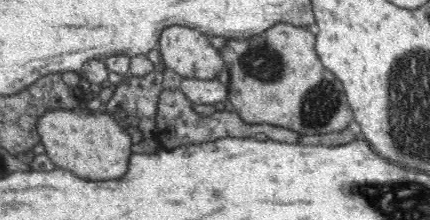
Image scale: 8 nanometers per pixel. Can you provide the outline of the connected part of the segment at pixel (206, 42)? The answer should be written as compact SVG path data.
M170 25L162 31L162 37L158 41L160 49L162 49L162 61L164 67L174 69L178 75L182 75L184 79L198 79L198 81L214 81L218 79L222 73L228 71L226 61L222 59L222 55L218 53L218 49L210 43L210 39L194 29L182 27L182 25Z

